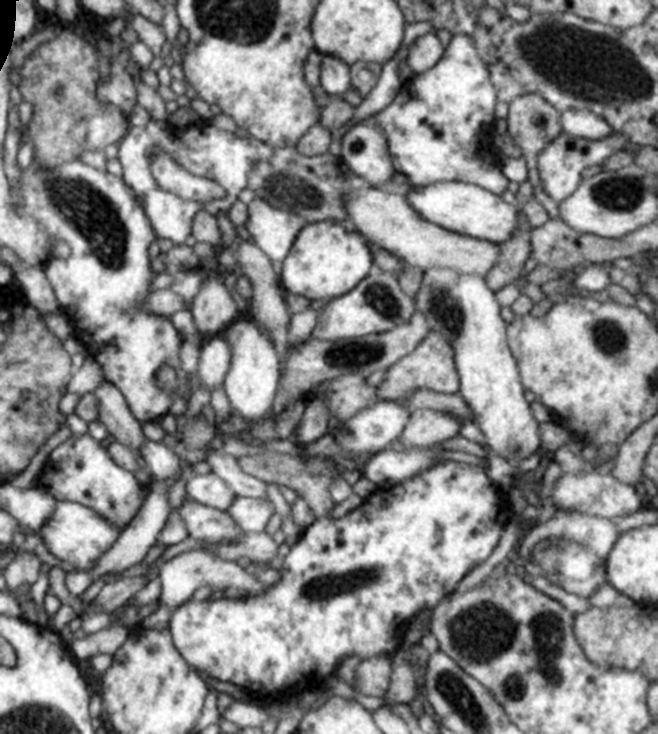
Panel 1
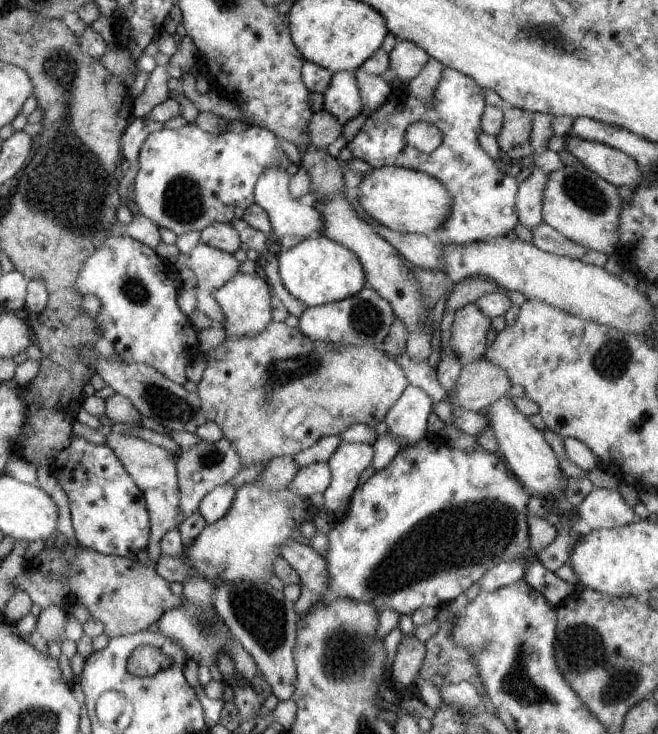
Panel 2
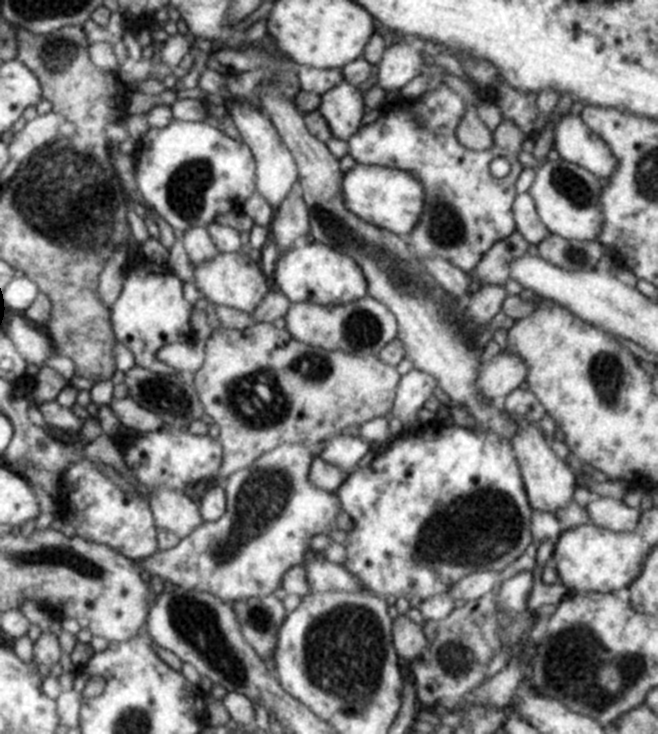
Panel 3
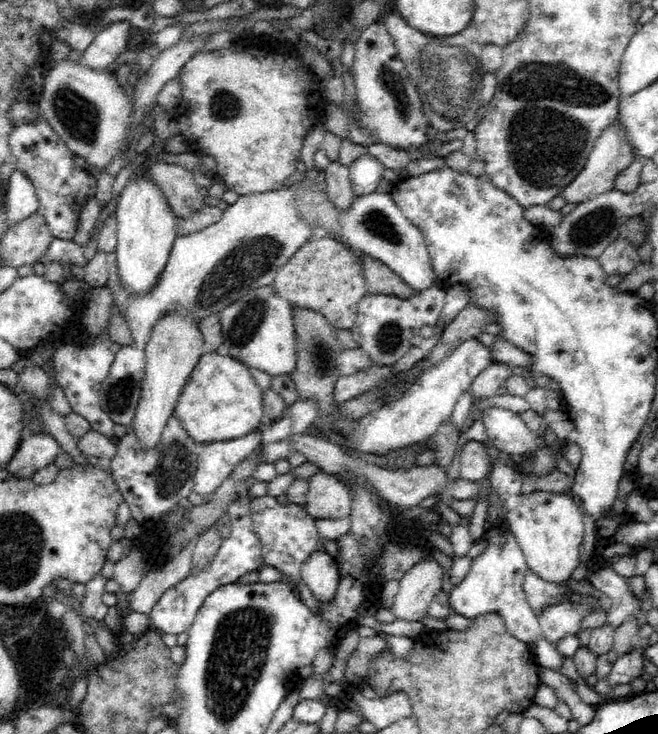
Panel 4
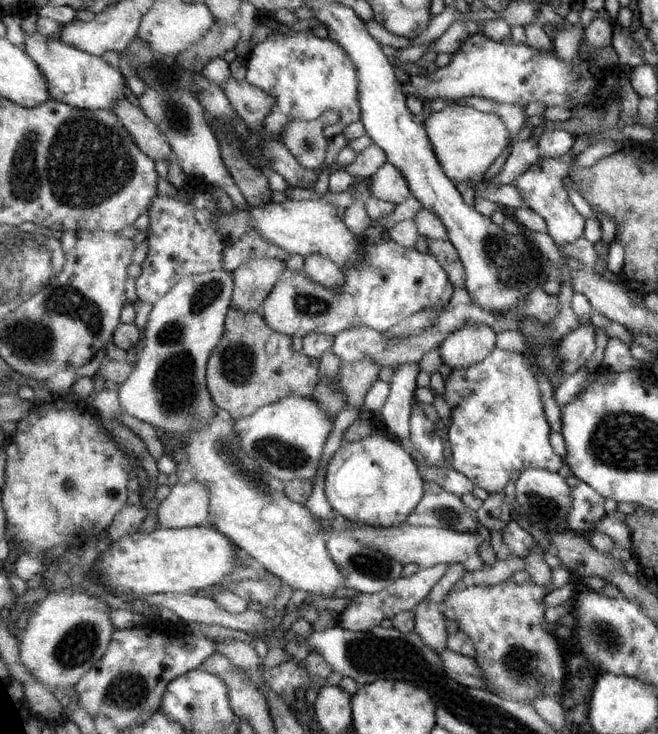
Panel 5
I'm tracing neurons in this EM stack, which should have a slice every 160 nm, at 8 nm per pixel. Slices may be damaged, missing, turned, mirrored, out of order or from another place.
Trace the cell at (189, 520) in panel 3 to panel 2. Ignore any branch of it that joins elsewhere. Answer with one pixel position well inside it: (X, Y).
(153, 469)

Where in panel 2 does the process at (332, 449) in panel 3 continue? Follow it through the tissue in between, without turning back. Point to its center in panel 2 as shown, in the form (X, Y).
(350, 459)

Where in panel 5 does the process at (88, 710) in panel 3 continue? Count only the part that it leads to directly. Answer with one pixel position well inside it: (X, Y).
(403, 6)

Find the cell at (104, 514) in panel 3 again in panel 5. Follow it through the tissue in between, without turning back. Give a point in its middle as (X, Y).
(541, 187)

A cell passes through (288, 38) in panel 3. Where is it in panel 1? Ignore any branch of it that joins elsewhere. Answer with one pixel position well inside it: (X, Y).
(353, 23)

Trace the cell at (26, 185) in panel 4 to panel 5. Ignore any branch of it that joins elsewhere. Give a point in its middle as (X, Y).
(199, 700)

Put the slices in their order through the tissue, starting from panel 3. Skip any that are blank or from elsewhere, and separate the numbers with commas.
3, 2, 1, 4, 5

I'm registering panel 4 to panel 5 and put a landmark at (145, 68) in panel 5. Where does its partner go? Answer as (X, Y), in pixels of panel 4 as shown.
(638, 201)

